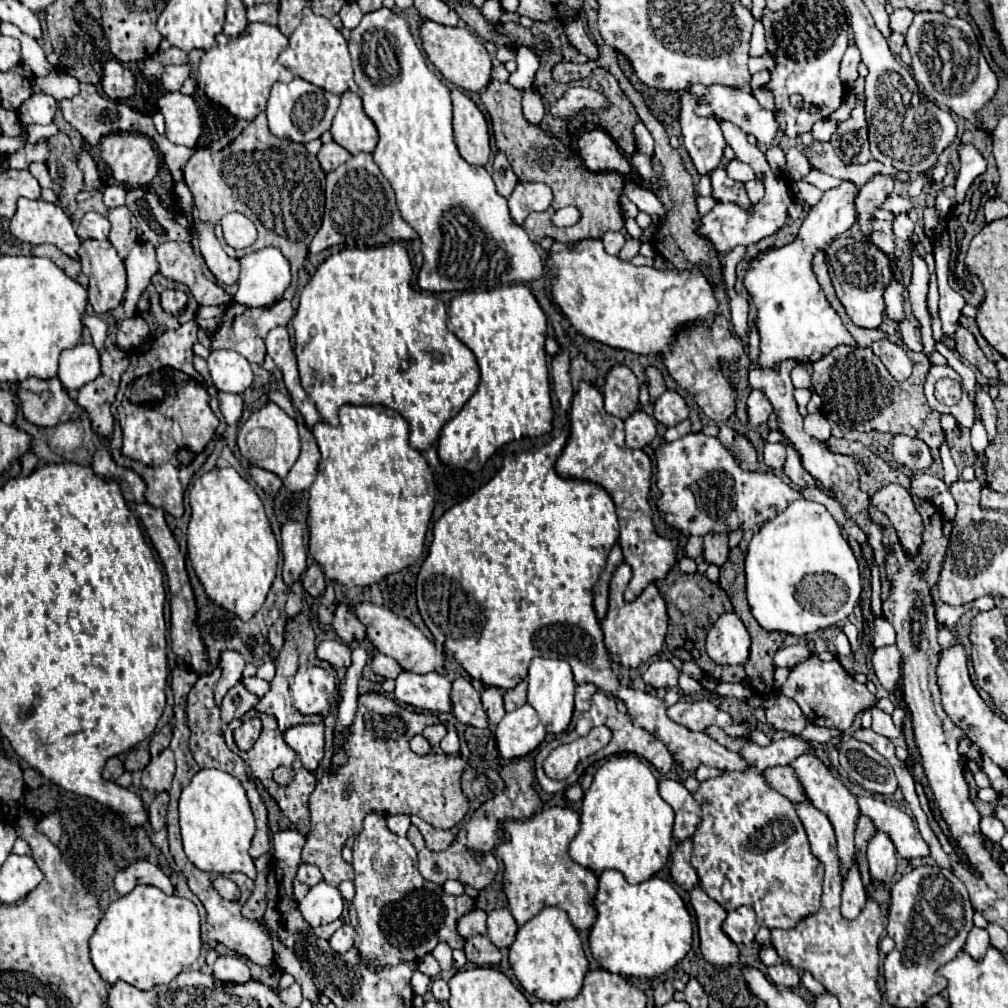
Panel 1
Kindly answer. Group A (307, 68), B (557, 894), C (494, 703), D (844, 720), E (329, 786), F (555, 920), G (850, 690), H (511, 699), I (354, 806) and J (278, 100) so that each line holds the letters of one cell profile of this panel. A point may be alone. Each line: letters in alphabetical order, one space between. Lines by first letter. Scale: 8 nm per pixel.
A
B
C
D G
E I
F
H
J

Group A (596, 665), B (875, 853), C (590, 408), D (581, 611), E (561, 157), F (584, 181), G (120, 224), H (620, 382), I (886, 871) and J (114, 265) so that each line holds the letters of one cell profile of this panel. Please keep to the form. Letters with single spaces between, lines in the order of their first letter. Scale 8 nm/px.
A D
B I
C
E F
G
H
J

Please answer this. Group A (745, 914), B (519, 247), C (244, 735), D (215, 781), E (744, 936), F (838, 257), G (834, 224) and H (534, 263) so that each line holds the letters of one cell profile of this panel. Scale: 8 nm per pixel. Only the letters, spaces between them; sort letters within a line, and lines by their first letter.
A E
B H
C
D
F
G

